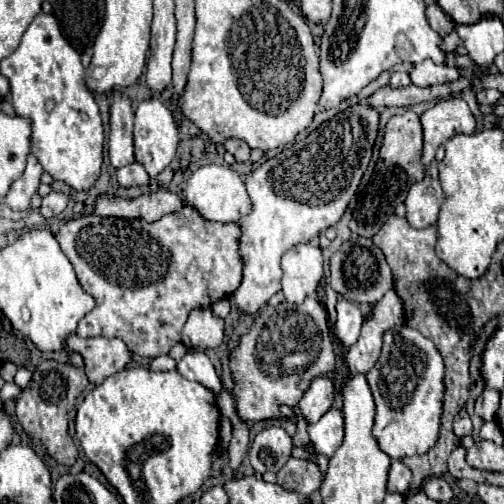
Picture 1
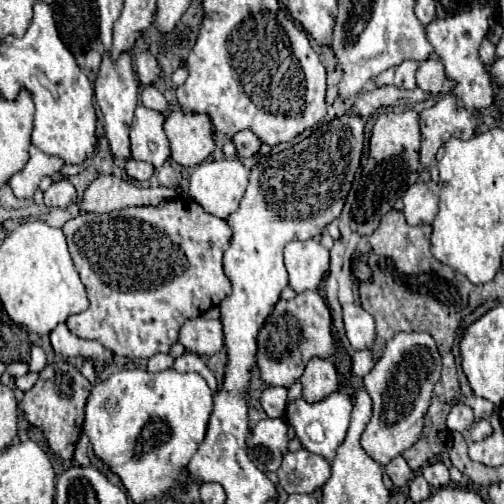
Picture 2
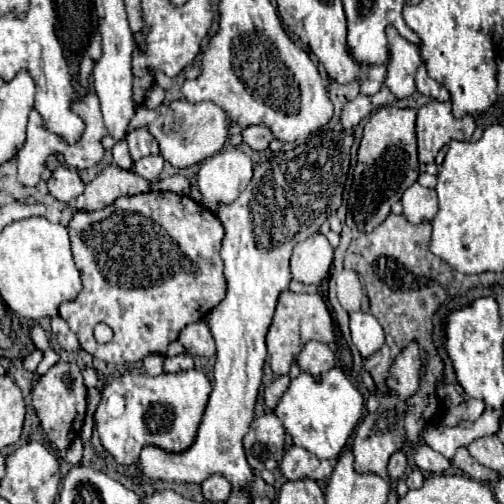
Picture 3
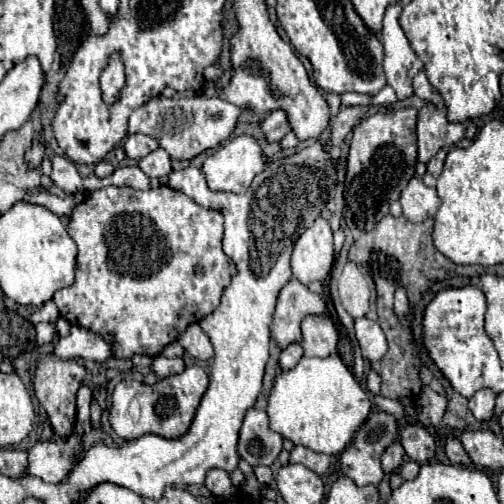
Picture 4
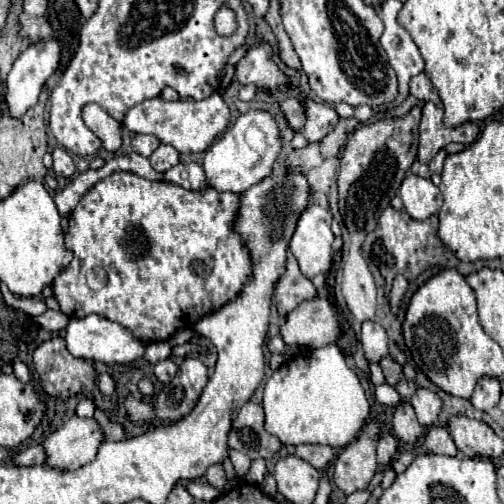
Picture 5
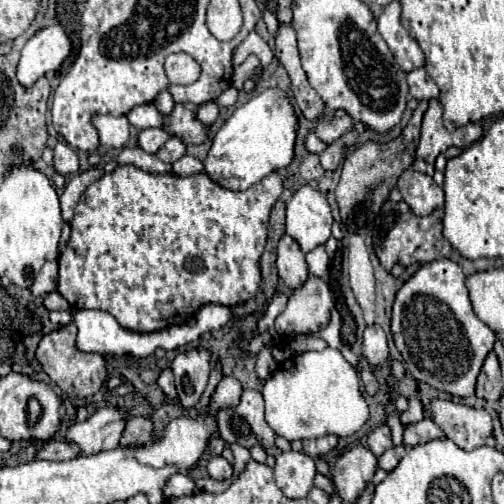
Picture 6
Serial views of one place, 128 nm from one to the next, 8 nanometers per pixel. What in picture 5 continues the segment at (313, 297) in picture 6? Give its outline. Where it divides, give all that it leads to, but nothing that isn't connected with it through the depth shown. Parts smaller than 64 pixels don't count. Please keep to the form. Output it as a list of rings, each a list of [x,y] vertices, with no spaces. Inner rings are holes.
[[[316,296],[316,300],[306,300],[296,310],[292,310],[282,324],[282,338],[286,344],[298,344],[304,348],[324,348],[336,342],[340,336],[340,326],[334,308],[328,300]]]

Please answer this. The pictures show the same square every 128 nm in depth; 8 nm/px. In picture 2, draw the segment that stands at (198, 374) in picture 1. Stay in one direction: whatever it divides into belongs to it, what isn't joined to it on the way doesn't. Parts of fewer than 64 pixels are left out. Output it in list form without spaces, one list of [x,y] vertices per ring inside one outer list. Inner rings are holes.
[[[186,352],[184,356],[176,358],[176,362],[174,362],[174,370],[178,370],[178,372],[198,372],[198,374],[200,374],[200,376],[214,388],[214,392],[216,392],[216,388],[218,388],[216,376],[212,374],[212,370],[204,364],[204,360],[202,360],[198,354]]]

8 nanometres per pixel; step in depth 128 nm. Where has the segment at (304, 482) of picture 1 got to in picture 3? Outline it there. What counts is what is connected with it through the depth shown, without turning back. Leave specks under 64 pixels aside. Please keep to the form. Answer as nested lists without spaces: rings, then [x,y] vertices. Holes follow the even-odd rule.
[[[292,446],[290,450],[286,450],[282,462],[280,462],[280,472],[284,474],[286,480],[326,480],[330,478],[334,466],[328,460],[320,460],[314,454],[310,454],[304,448]]]

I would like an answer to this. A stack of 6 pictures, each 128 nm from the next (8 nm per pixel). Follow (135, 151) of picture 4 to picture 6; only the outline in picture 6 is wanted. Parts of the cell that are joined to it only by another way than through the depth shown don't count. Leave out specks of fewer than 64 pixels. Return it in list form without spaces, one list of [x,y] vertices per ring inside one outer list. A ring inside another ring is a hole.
[[[148,128],[148,130],[140,130],[138,134],[138,146],[148,152],[148,154],[156,154],[158,148],[168,140],[170,136],[160,130],[160,128]]]

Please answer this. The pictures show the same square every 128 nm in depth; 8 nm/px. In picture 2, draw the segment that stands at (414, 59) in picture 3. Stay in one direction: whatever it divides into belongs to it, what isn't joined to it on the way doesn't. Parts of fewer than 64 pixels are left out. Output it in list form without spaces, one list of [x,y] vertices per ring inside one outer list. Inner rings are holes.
[[[406,60],[404,64],[396,66],[394,86],[398,86],[398,88],[408,88],[408,90],[416,88],[416,80],[414,80],[416,68],[418,68],[418,62],[412,62],[412,60]]]

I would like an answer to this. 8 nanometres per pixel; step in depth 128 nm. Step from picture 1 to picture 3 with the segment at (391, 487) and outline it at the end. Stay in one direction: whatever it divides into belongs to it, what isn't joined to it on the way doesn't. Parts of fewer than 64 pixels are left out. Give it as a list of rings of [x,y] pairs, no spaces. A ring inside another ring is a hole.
[[[400,450],[396,454],[392,454],[390,462],[388,462],[388,474],[392,480],[400,480],[404,478],[406,474],[406,468],[408,468],[408,460],[406,460],[406,454]]]

